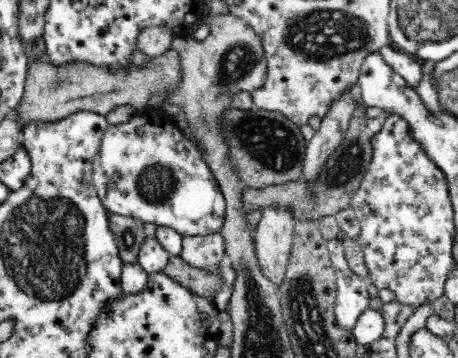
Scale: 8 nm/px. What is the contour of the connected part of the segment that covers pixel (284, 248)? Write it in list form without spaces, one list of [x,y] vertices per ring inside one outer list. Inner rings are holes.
[[[263,209],[254,234],[254,250],[261,272],[274,284],[282,283],[292,255],[293,231],[298,223],[290,211]]]

